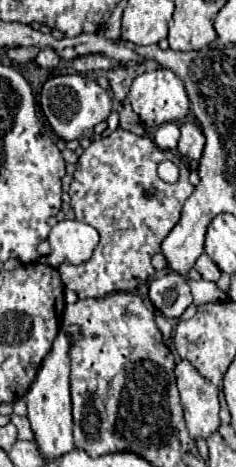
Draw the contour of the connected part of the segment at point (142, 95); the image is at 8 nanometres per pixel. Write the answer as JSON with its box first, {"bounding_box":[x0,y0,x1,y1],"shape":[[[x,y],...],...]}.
{"bounding_box":[130,68,190,126],"shape":[[[158,68],[158,70],[140,74],[130,86],[130,104],[132,104],[132,110],[140,116],[140,120],[146,126],[160,126],[164,122],[180,122],[184,120],[190,108],[182,80],[168,68]]]}

